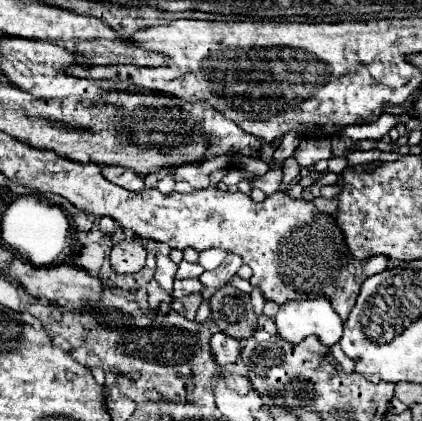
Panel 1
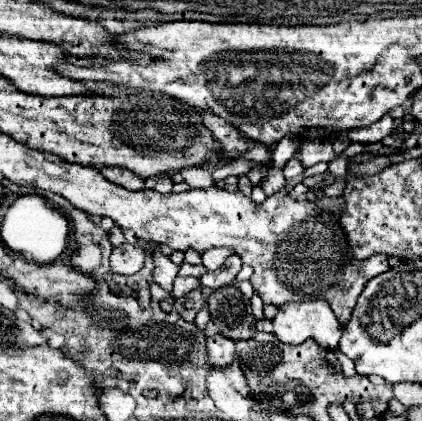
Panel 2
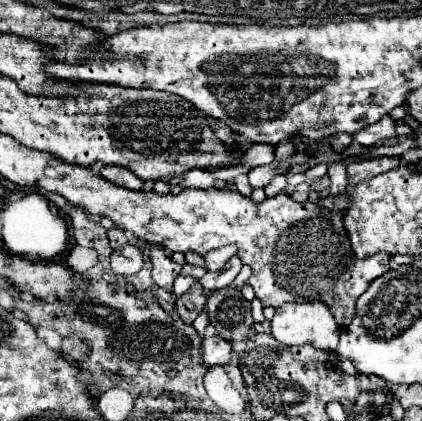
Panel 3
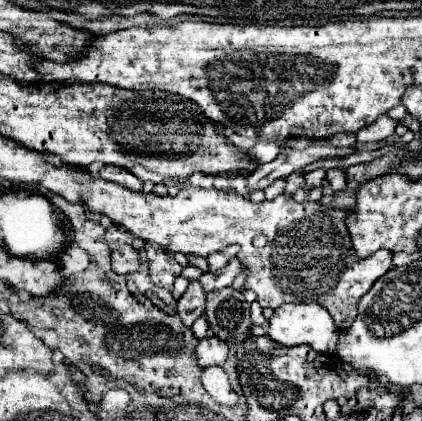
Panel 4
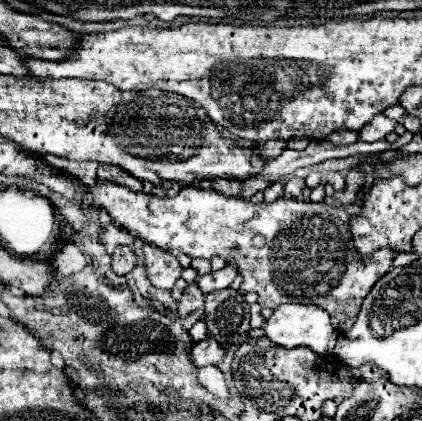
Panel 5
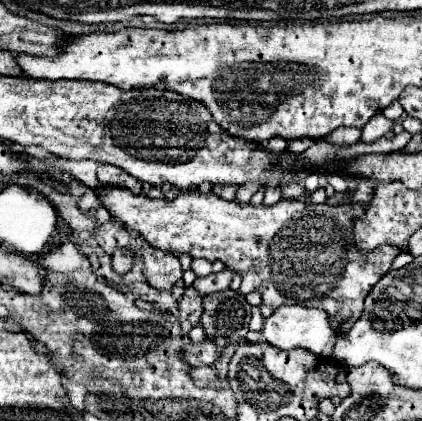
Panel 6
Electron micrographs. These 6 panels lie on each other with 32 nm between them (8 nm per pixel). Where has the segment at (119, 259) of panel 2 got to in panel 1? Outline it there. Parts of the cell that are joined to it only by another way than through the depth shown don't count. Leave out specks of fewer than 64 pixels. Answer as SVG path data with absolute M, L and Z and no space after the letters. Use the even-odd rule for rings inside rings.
M138 238L122 240L112 246L110 264L112 264L114 272L134 274L144 268L144 262L146 262L146 250Z

